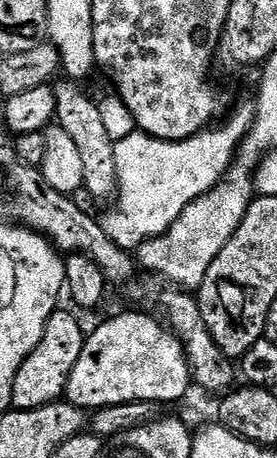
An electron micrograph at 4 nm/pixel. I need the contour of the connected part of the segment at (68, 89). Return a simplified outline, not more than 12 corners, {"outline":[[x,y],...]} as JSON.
{"outline":[[63,80],[55,118],[81,155],[83,190],[116,195],[115,142],[99,106]]}

